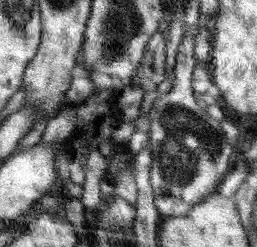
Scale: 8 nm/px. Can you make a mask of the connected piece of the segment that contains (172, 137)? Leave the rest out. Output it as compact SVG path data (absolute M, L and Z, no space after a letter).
M186 27L176 53L172 88L154 100L149 112L149 149L152 151L149 183L160 223L171 217L184 217L192 207L217 192L218 186L231 170L233 146L224 134L221 123L215 119L204 119L194 101L197 94L192 88L191 78L199 61L194 48L193 29Z

